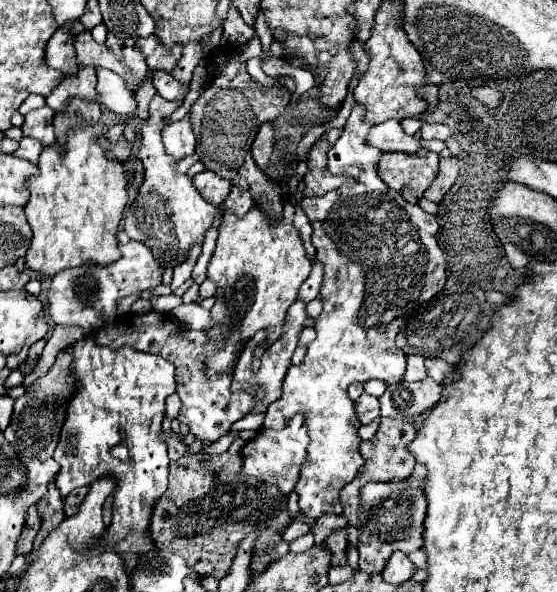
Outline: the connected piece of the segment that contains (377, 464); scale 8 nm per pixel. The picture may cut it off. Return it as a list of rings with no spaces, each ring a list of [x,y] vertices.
[[[419,416],[417,420],[407,420],[407,418],[381,418],[381,428],[379,432],[369,440],[361,444],[361,454],[365,458],[365,466],[359,470],[359,474],[355,476],[355,480],[351,484],[347,484],[341,492],[341,504],[343,504],[343,516],[347,518],[349,526],[359,526],[359,518],[357,518],[357,506],[359,506],[359,490],[367,484],[367,482],[383,482],[383,480],[405,480],[407,476],[411,476],[415,467],[415,460],[411,456],[411,452],[407,452],[407,444],[415,438],[415,430],[421,424],[423,416]]]

